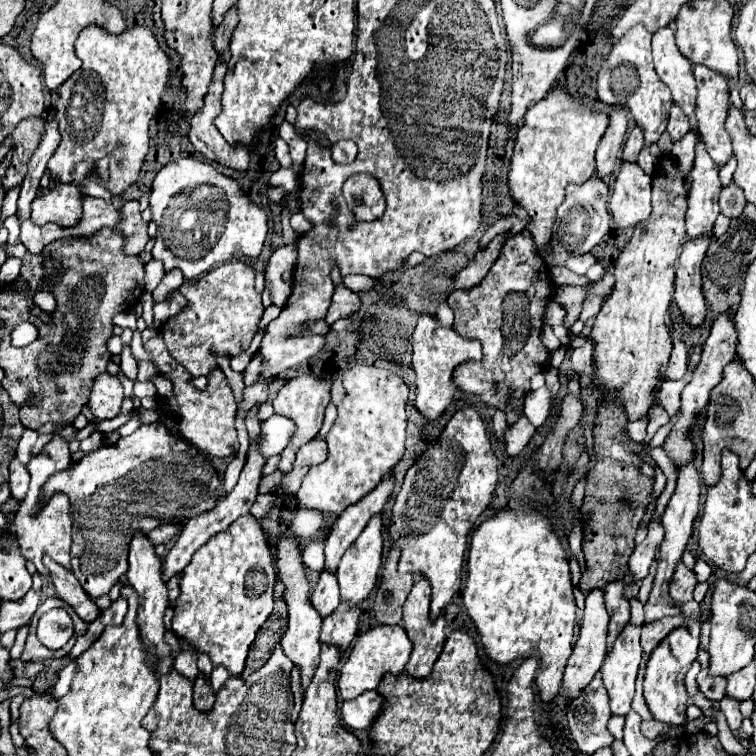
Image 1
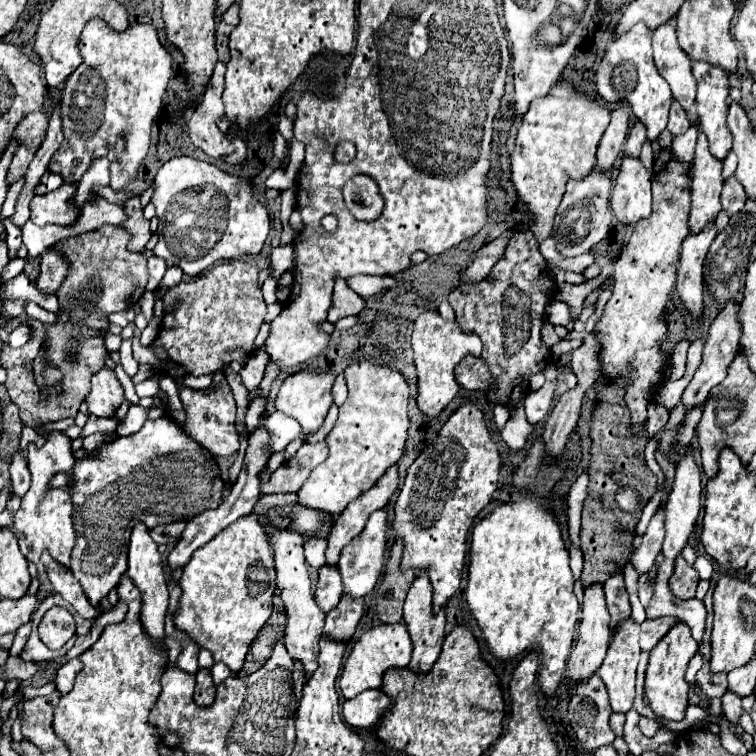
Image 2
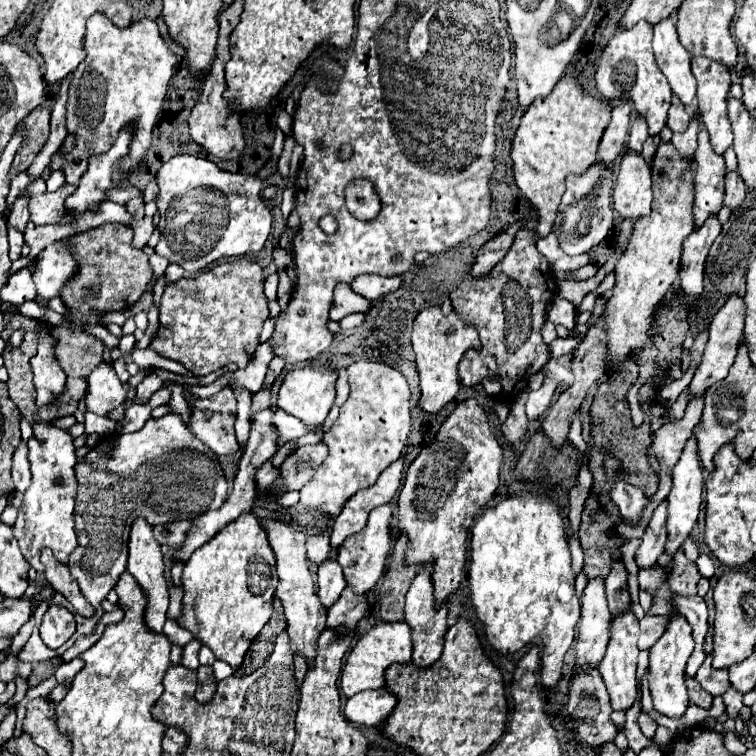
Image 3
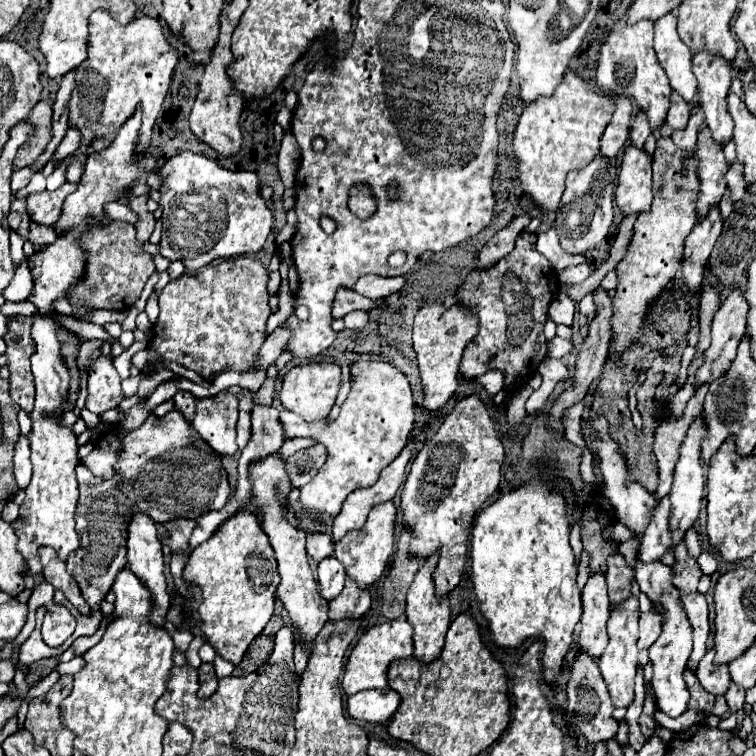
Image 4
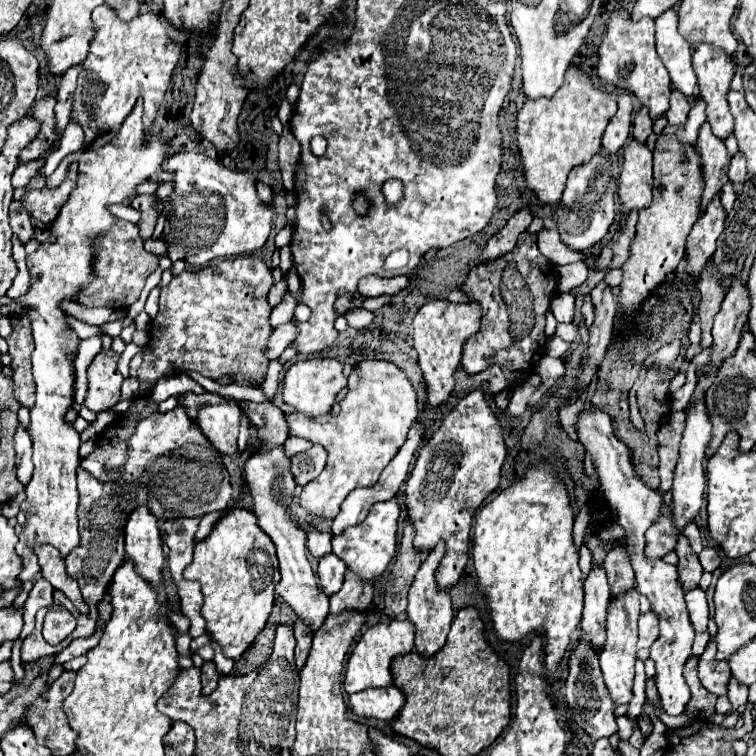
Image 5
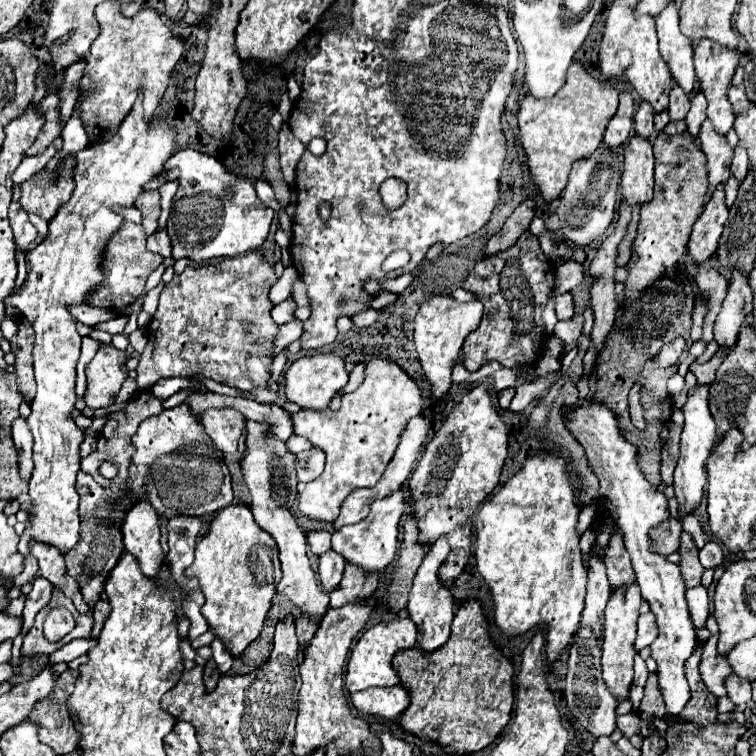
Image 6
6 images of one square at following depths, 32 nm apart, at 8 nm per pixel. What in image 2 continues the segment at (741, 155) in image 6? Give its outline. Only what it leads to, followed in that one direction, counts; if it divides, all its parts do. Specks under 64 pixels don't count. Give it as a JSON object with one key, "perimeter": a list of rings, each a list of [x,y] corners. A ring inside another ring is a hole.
{"perimeter":[[[732,174],[724,188],[722,188],[722,208],[728,210],[728,214],[736,214],[744,208],[744,202],[746,202],[746,196],[744,196],[744,188],[738,186],[738,180],[736,176]]]}

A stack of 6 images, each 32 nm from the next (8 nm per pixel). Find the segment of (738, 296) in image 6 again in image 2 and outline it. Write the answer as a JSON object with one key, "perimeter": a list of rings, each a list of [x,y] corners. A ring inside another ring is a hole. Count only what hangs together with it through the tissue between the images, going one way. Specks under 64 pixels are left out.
{"perimeter":[[[740,302],[728,304],[728,308],[722,308],[718,312],[718,316],[714,318],[714,322],[710,326],[710,332],[708,332],[708,338],[706,338],[706,344],[704,344],[702,364],[698,366],[692,382],[688,384],[688,388],[682,394],[682,402],[686,406],[686,412],[696,404],[704,404],[710,388],[726,378],[726,370],[732,364],[732,360],[738,352],[738,344],[740,344],[740,318],[738,318],[738,314],[740,314]]]}

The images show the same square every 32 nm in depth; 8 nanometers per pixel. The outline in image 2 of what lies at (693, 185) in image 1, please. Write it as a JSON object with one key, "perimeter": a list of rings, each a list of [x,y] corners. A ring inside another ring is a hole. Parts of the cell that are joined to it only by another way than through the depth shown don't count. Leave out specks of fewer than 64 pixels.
{"perimeter":[[[698,134],[694,172],[692,172],[692,210],[690,210],[690,232],[700,232],[710,220],[714,220],[722,208],[720,192],[724,186],[722,160],[716,160],[708,152],[708,138]]]}

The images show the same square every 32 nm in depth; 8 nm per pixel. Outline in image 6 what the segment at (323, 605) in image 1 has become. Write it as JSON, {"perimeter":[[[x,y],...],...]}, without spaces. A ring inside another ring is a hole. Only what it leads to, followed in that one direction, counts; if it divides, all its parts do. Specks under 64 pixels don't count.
{"perimeter":[[[328,550],[320,556],[320,564],[318,564],[318,576],[320,576],[320,582],[324,586],[326,592],[332,592],[340,578],[342,578],[342,570],[344,570],[344,564],[346,560],[334,552],[334,550]]]}

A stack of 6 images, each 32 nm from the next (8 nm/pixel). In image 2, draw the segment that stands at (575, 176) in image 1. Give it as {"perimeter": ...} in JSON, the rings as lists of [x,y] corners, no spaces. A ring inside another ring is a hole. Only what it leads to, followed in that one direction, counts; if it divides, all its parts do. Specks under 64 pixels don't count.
{"perimeter":[[[570,80],[558,82],[548,96],[534,100],[522,116],[510,156],[512,184],[520,200],[534,214],[534,226],[530,230],[538,242],[552,234],[556,208],[560,206],[568,178],[584,178],[596,166],[596,148],[608,122],[610,110],[594,98],[586,98]]]}

